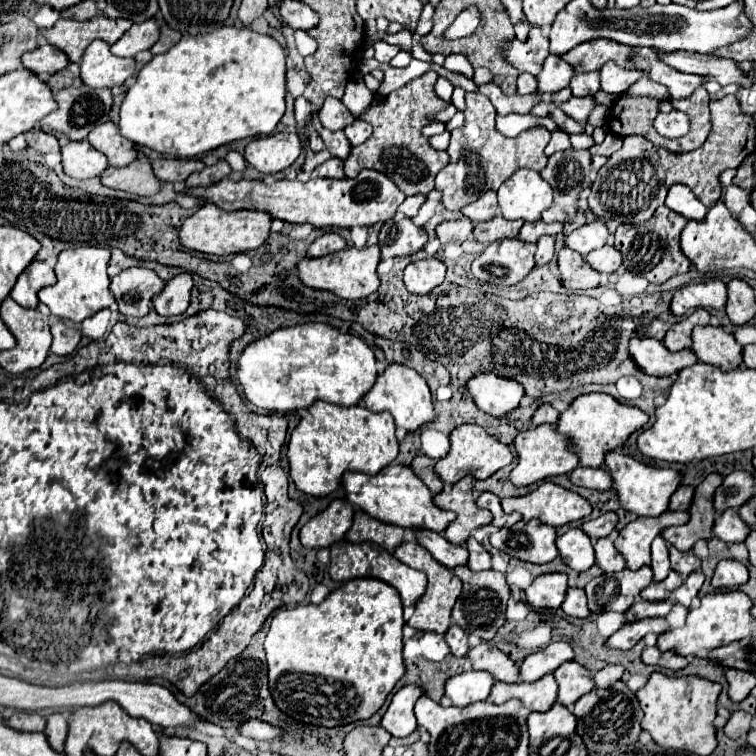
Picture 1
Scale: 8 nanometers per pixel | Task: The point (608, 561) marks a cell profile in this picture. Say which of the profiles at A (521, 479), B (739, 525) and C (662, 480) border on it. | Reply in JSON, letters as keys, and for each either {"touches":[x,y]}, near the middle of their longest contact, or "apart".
{"A":"apart","B":"apart","C":"apart"}

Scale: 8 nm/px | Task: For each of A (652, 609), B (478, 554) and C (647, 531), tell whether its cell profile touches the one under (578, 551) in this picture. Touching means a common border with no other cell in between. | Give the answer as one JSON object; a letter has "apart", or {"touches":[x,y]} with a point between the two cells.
{"A":"apart","B":"apart","C":"apart"}

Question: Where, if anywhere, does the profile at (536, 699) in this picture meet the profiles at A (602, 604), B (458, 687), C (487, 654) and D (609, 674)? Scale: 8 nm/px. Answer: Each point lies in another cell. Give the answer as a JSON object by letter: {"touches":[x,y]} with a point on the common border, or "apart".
{"A":"apart","B":{"touches":[490,689]},"C":{"touches":[507,682]},"D":"apart"}

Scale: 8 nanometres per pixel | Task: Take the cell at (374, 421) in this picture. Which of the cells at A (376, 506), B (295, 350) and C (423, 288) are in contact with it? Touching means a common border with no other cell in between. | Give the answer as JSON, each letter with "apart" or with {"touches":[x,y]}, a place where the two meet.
{"A":{"touches":[365,473]},"B":{"touches":[333,404]},"C":"apart"}

